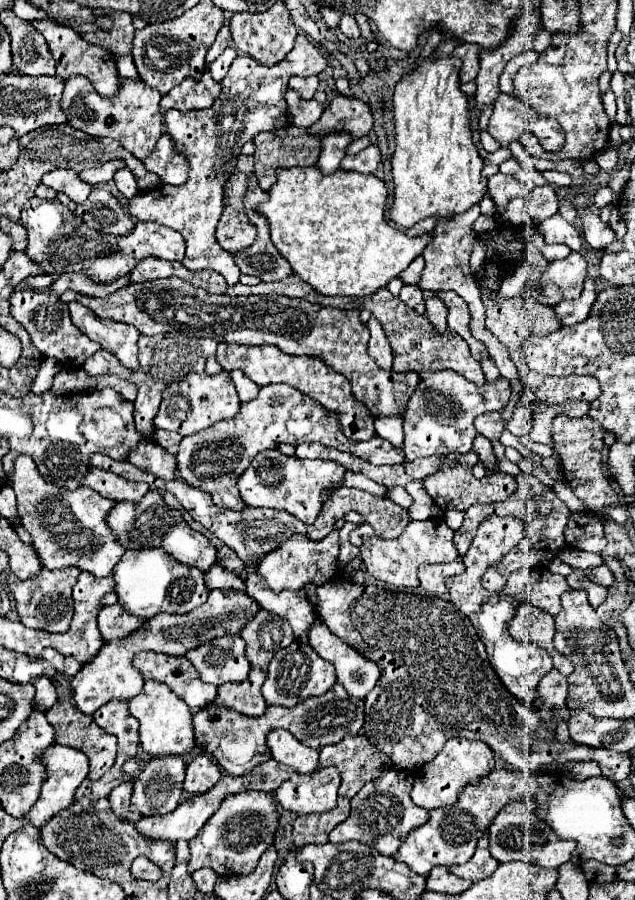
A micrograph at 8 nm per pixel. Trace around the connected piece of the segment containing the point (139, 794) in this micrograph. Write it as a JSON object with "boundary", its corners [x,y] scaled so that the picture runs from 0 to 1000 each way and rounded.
{"boundary":[[[285,840],[235,844],[209,869],[206,900],[222,907],[260,907],[279,898],[288,882],[291,849]]]}

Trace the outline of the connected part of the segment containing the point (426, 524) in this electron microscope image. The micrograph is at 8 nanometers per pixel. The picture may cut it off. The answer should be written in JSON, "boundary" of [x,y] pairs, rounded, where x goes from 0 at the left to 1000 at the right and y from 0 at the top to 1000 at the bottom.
{"boundary":[[[676,576],[666,580],[647,580],[638,591],[622,600],[603,600],[603,598],[584,598],[575,600],[575,604],[565,609],[569,622],[575,627],[575,633],[600,644],[613,647],[625,653],[654,653],[660,651],[657,631],[660,627],[691,627],[691,624],[717,624],[723,622],[723,613],[713,604],[713,589],[701,582],[698,576]]]}

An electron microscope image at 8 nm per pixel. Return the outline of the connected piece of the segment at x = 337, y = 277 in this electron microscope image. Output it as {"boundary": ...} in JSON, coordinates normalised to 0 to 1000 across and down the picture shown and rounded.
{"boundary":[[[496,184],[480,187],[436,187],[436,202],[424,211],[424,222],[408,227],[405,233],[424,242],[427,267],[452,287],[461,302],[493,318],[502,327],[515,329],[581,329],[609,318],[613,309],[628,307],[676,271],[679,260],[641,262],[616,251],[606,242],[609,207],[587,193],[565,193],[556,189],[531,189],[509,193]]]}

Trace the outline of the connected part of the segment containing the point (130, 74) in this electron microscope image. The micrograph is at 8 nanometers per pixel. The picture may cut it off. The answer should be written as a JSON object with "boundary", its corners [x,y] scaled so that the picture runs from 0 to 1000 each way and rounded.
{"boundary":[[[197,62],[197,64],[184,67],[184,76],[187,76],[187,84],[191,84],[191,87],[200,87],[200,89],[219,89],[206,62]]]}

